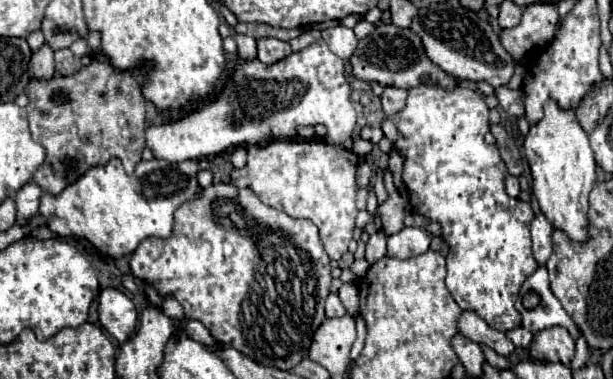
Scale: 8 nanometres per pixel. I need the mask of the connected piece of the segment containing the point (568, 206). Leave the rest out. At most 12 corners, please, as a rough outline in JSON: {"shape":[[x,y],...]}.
{"shape":[[553,100],[523,148],[553,228],[587,242],[597,166]]}

